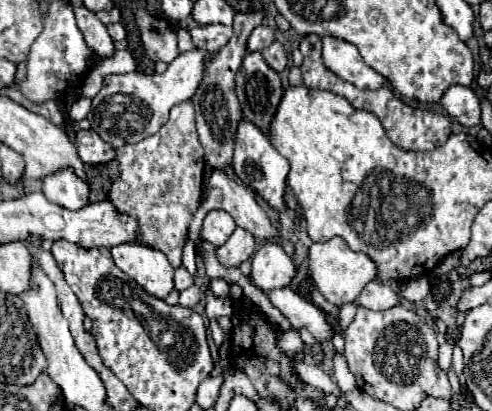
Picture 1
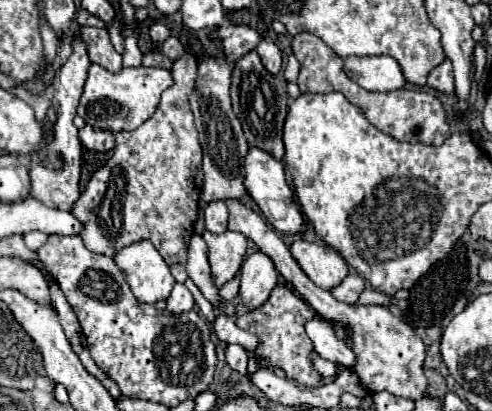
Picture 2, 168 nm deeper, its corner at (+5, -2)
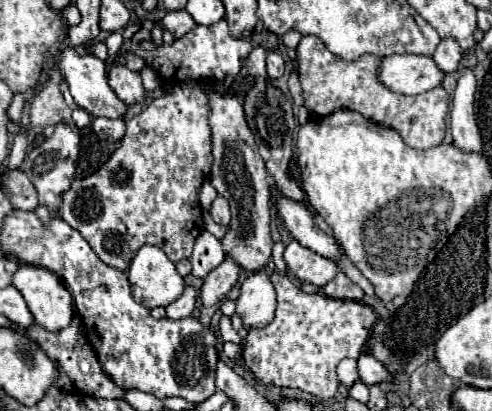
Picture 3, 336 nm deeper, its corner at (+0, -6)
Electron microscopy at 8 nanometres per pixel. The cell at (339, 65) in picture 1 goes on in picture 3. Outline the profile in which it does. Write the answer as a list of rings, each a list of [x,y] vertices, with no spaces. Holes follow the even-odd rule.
[[[393,54],[383,58],[379,78],[393,92],[423,94],[441,86],[445,72],[439,72],[439,66],[431,56]]]

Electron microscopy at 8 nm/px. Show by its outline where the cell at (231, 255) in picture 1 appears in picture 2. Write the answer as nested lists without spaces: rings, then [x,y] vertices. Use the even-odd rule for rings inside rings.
[[[226,230],[224,234],[202,234],[208,244],[208,260],[212,266],[212,278],[216,286],[224,286],[236,276],[246,254],[246,238],[240,232]]]

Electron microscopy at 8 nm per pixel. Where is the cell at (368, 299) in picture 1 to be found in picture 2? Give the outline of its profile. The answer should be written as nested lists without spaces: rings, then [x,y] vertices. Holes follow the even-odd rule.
[[[350,274],[344,278],[344,282],[340,286],[336,286],[332,290],[332,296],[340,302],[356,304],[356,300],[360,298],[362,292],[364,292],[364,278],[360,274]]]

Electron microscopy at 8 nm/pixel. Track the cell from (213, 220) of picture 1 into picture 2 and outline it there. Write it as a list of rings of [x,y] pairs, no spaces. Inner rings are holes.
[[[222,200],[210,202],[208,208],[204,210],[204,218],[206,218],[206,230],[214,232],[214,234],[222,234],[228,228],[228,208]]]

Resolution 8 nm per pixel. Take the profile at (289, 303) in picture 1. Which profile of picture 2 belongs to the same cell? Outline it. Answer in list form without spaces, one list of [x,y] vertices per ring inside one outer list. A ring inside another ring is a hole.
[[[314,316],[312,320],[308,320],[308,322],[304,324],[304,328],[306,328],[306,334],[310,336],[310,340],[312,340],[312,344],[314,344],[314,350],[316,350],[322,358],[326,358],[326,360],[330,360],[330,362],[340,362],[340,364],[344,364],[346,368],[350,368],[350,366],[354,364],[354,354],[352,354],[352,350],[346,346],[344,340],[340,340],[340,338],[336,336],[334,326],[332,326],[330,322]]]

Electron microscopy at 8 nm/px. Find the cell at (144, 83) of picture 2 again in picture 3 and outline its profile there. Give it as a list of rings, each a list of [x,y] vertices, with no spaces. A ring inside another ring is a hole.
[[[63,48],[57,54],[57,68],[61,70],[65,82],[69,84],[69,92],[75,98],[75,102],[85,108],[91,116],[105,116],[105,118],[123,118],[127,114],[127,104],[121,102],[115,92],[111,90],[107,76],[105,76],[105,64],[89,54],[79,54],[75,48]]]

